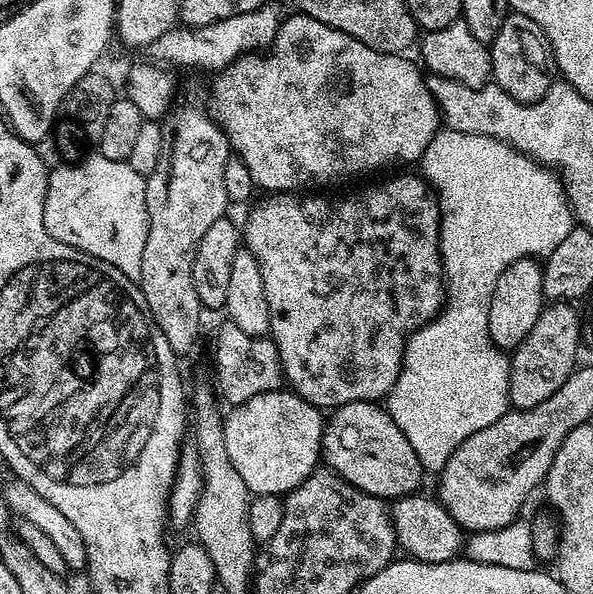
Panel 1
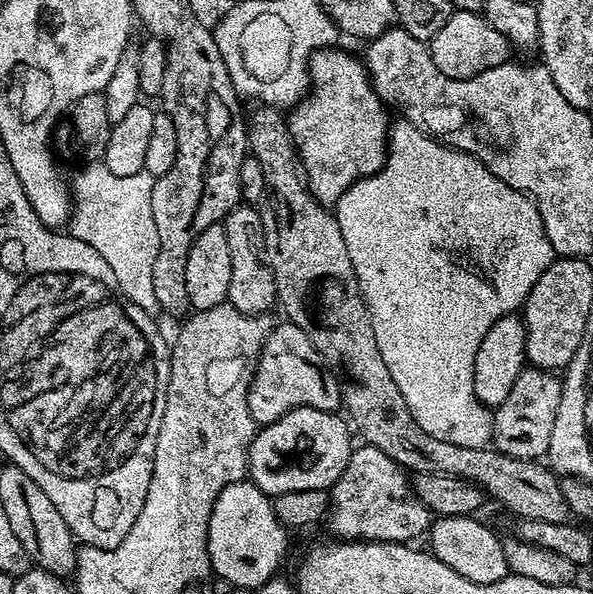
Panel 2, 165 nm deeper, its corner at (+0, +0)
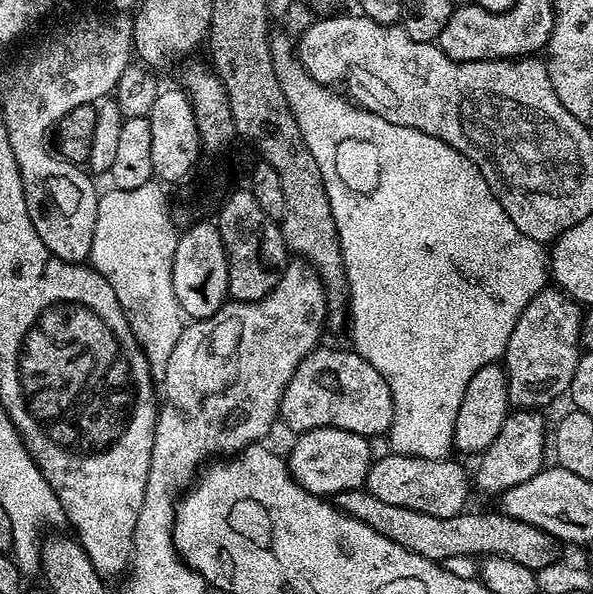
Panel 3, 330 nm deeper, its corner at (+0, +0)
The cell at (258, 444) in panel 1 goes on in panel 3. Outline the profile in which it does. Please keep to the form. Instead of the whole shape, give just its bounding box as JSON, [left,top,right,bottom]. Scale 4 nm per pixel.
[286,428,374,498]

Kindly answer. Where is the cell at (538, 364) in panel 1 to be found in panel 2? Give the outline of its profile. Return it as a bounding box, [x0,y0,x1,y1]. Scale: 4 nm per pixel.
[492,367,561,460]

